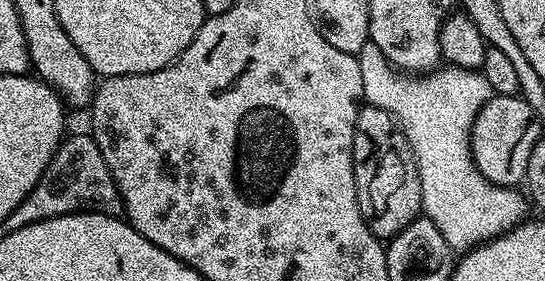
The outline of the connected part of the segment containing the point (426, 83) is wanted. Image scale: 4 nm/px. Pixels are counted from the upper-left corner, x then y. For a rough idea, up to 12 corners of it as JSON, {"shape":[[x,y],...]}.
{"shape":[[359,51],[364,101],[412,148],[422,213],[454,251],[525,220],[472,161],[483,72],[401,75]]}

